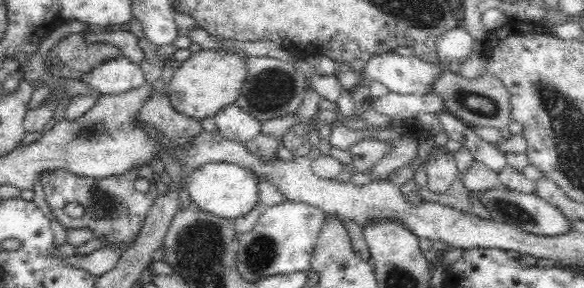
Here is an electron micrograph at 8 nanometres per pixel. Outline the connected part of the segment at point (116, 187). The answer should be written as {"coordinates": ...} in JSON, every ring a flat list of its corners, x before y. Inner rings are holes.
{"coordinates":[[150,164,127,171,124,175,112,176,109,178,89,178,70,173,63,169,44,171,40,176,45,197,52,208,56,218,68,229,92,228,94,235,103,236,108,245,122,245,126,250,138,237,142,225,144,224,150,206,154,204,158,189,153,180,154,171],[146,179,150,185,146,192,135,189,135,181],[70,202,78,202,84,206,84,214,80,218,71,218,64,213,64,206]]}

